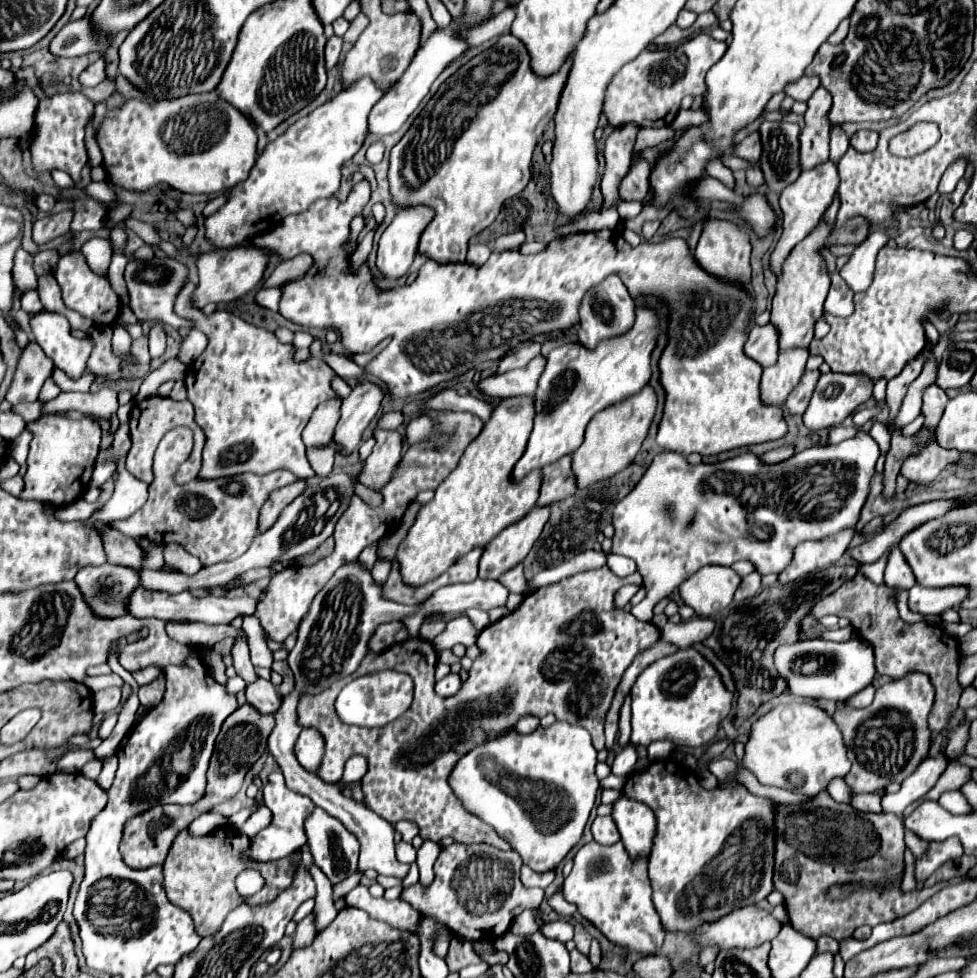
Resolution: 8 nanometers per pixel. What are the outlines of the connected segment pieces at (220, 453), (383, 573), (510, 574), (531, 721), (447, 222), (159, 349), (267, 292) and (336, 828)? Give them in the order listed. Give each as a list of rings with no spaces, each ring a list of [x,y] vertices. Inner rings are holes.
[[[189,279],[177,293],[173,309],[179,317],[191,319],[195,323],[195,329],[203,331],[209,337],[209,345],[203,351],[203,357],[193,363],[193,367],[185,375],[187,399],[195,405],[195,423],[205,433],[201,475],[197,477],[219,479],[247,471],[269,473],[273,469],[289,469],[301,479],[315,477],[315,471],[311,469],[305,455],[302,431],[315,407],[335,397],[335,391],[331,389],[331,379],[335,377],[335,373],[321,359],[307,359],[303,363],[293,361],[293,345],[281,345],[271,331],[249,325],[227,311],[215,311],[213,315],[205,317],[203,311],[189,307],[193,289],[195,283]]]
[[[379,561],[379,563],[373,565],[371,575],[373,575],[373,579],[377,583],[383,583],[387,579],[387,575],[389,575],[389,569],[391,569],[391,561]]]
[[[515,565],[513,569],[509,569],[507,573],[503,573],[499,579],[499,583],[503,583],[511,593],[523,593],[527,589],[527,581],[523,577],[523,565]]]
[[[525,715],[525,717],[521,717],[521,721],[519,721],[519,725],[517,725],[517,731],[519,733],[531,733],[533,729],[537,729],[539,727],[539,719],[537,717],[533,717],[533,715]]]
[[[505,33],[499,37],[499,41],[489,47],[487,51],[479,53],[477,57],[469,59],[463,67],[459,67],[439,89],[437,93],[429,99],[429,103],[423,107],[423,111],[417,115],[417,119],[413,121],[411,129],[403,135],[403,139],[391,149],[391,165],[389,165],[389,183],[391,183],[391,195],[393,195],[393,201],[399,205],[399,207],[409,207],[409,205],[429,205],[435,209],[435,219],[429,223],[429,227],[425,229],[425,235],[421,237],[421,243],[419,243],[419,253],[431,257],[433,261],[437,263],[465,263],[465,255],[467,255],[467,243],[473,235],[481,233],[483,229],[487,229],[495,217],[499,215],[499,209],[501,205],[515,197],[517,193],[521,193],[525,189],[525,185],[529,183],[531,179],[531,155],[533,155],[533,149],[537,145],[537,141],[541,139],[543,135],[543,129],[545,125],[555,117],[555,111],[557,111],[557,105],[559,105],[559,97],[561,97],[561,91],[565,87],[565,81],[567,81],[567,75],[571,71],[571,63],[573,63],[573,53],[567,57],[565,65],[561,65],[559,71],[555,71],[553,75],[549,77],[537,77],[529,65],[531,57],[525,49],[525,45],[513,37],[511,33]]]
[[[153,323],[147,337],[149,337],[151,357],[159,357],[165,351],[165,327],[163,327],[163,323]]]
[[[279,287],[261,289],[261,291],[255,295],[255,303],[257,303],[259,307],[269,309],[269,311],[277,311],[277,307],[279,307],[279,297],[281,297]]]
[[[315,807],[313,813],[305,819],[305,835],[307,835],[307,845],[311,849],[315,865],[329,877],[331,885],[337,885],[339,881],[347,879],[347,875],[357,871],[357,857],[359,857],[359,841],[355,839],[353,833],[345,829],[345,825],[331,817],[327,811]]]

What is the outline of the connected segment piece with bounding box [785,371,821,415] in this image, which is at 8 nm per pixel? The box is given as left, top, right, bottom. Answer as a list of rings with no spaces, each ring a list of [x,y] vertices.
[[[805,371],[805,375],[803,375],[801,381],[799,381],[799,385],[789,393],[789,397],[787,397],[787,401],[785,401],[785,407],[787,407],[791,413],[799,413],[799,415],[805,413],[819,375],[821,375],[819,371]]]

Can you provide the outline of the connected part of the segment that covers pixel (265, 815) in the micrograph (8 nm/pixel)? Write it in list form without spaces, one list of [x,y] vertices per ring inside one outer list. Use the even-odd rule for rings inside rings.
[[[263,805],[263,807],[259,807],[259,809],[245,821],[243,827],[239,827],[239,833],[245,835],[245,837],[253,837],[253,835],[257,835],[261,829],[265,829],[269,823],[271,823],[271,811]]]

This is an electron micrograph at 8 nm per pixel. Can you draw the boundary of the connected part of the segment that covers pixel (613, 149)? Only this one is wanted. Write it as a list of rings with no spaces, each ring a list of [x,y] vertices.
[[[635,125],[613,129],[605,143],[605,175],[601,181],[603,203],[617,201],[617,187],[631,167],[631,151],[635,145],[637,131],[639,129]]]

